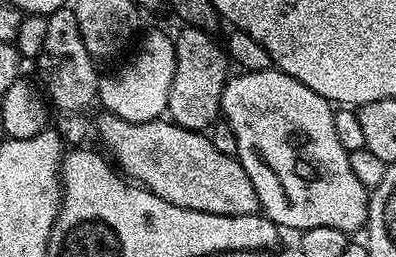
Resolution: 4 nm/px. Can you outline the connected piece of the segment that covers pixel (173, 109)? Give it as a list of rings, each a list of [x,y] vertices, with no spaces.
[[[186,26],[180,29],[179,36],[174,37],[177,70],[173,74],[173,86],[169,86],[166,115],[190,132],[203,132],[220,119],[223,88],[229,79],[229,57],[212,33]]]

